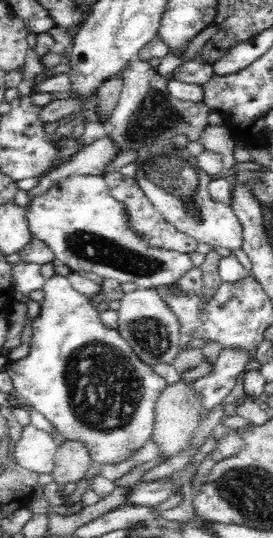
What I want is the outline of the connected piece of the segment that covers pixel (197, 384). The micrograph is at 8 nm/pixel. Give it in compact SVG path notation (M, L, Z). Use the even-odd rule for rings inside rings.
M223 348L209 375L200 377L191 385L193 390L201 394L201 409L205 408L210 412L223 401L231 393L237 383L237 377L251 360L247 350Z

